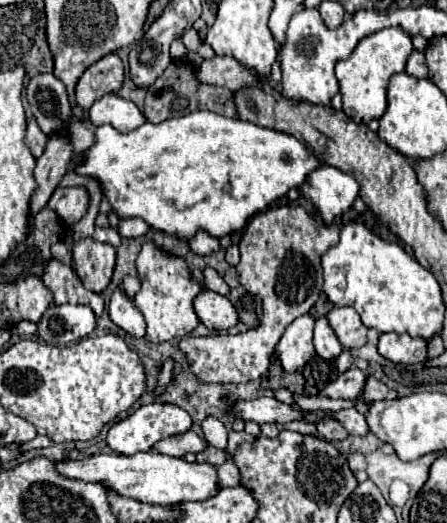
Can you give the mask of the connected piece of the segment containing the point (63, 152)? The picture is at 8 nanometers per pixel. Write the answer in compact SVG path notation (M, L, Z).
M48 136L44 154L36 160L34 168L34 178L38 188L30 204L32 214L36 214L48 204L52 192L58 188L58 182L72 166L72 156L74 148L70 148L70 140L66 140L66 136Z

